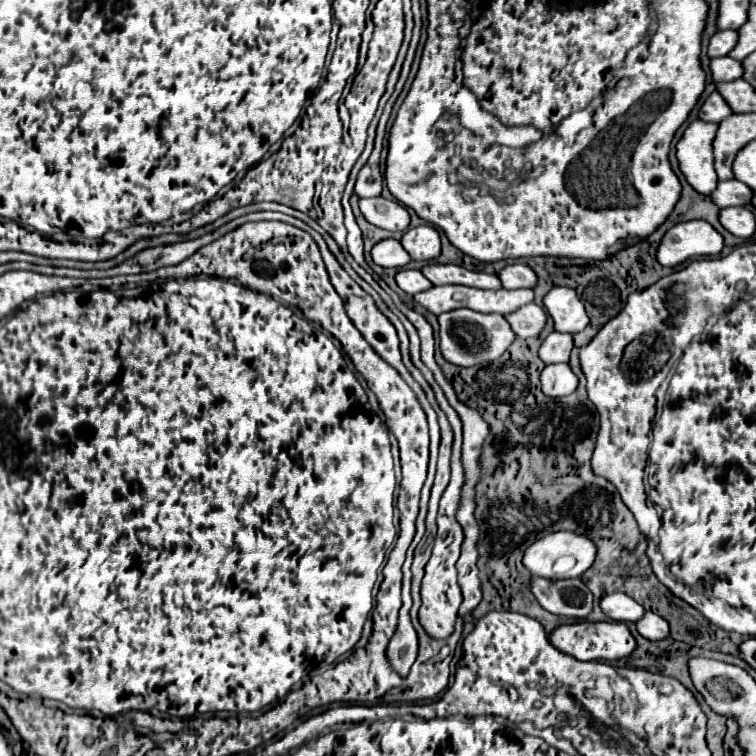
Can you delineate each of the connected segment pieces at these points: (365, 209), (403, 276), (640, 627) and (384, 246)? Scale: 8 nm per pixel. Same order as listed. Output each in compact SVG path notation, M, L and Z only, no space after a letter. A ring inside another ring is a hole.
M363 198L359 200L361 214L377 228L389 232L405 232L409 228L409 212L399 204L385 198Z
M401 270L397 276L395 276L395 282L397 286L407 292L407 294L417 294L417 292L423 292L427 288L431 288L431 282L419 272L419 270Z
M653 612L643 614L643 618L639 618L639 622L635 622L635 630L647 640L669 638L669 624Z
M393 238L377 242L371 250L371 258L381 268L403 268L411 260L409 254L401 248L401 242Z

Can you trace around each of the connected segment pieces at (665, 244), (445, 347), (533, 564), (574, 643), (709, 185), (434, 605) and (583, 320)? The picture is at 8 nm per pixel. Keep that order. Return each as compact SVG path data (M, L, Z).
M705 220L675 224L665 232L657 248L661 266L677 266L695 256L715 256L723 250L723 236Z
M457 308L439 316L439 338L443 358L455 366L475 366L497 360L515 340L515 334L501 314L481 314L469 308Z
M551 532L535 540L525 550L523 564L533 576L543 576L549 580L579 578L593 564L595 554L597 554L597 548L587 536L581 536L575 532Z
M575 622L575 624L559 624L547 634L549 644L555 648L563 650L565 654L583 660L583 662L593 662L593 660L617 660L625 658L635 650L635 638L629 634L629 628L621 622Z
M693 120L681 140L675 146L675 156L679 162L679 168L689 182L691 188L695 188L699 194L711 194L717 188L717 174L713 168L713 138L715 138L717 124Z
M453 424L453 434L455 434L455 442L453 442L453 458L451 458L451 482L441 496L439 514L437 514L439 530L435 538L435 548L433 548L431 560L425 566L425 576L421 584L423 604L419 608L419 622L423 624L425 632L433 638L447 638L453 632L457 610L461 606L461 588L457 584L457 568L455 568L455 562L459 560L459 554L461 554L461 542L463 542L463 528L455 516L461 502L461 490L465 486L465 472L461 464L461 442L463 442L461 424Z
M557 286L543 296L543 306L553 318L555 332L577 334L589 324L589 316L583 308L583 302L575 294L575 290Z

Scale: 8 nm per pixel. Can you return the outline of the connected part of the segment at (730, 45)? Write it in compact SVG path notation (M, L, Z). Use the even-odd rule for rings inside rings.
M717 30L711 38L709 38L709 48L707 54L709 58L715 56L727 56L737 44L737 32L735 30Z

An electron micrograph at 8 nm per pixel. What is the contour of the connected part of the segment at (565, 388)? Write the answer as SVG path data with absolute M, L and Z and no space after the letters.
M551 364L541 372L541 390L545 396L561 398L569 396L577 388L577 376L571 372L569 364Z

